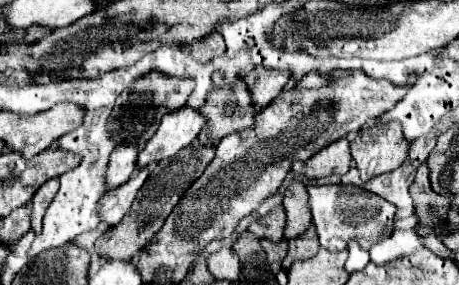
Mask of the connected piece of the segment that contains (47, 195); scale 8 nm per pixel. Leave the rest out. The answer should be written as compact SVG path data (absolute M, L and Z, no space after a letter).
M50 179L46 181L32 197L32 203L30 203L30 209L32 209L32 231L38 233L42 229L42 217L44 217L44 211L46 207L52 203L54 195L58 191L58 179Z

